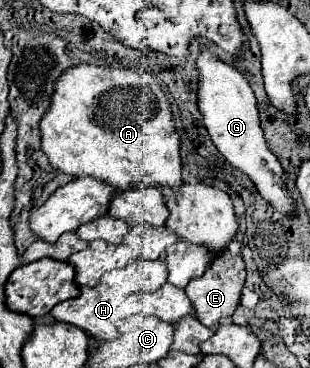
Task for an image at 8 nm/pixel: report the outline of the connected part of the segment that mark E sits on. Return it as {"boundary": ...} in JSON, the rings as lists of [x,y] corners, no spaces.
{"boundary":[[[224,250],[222,254],[218,254],[210,266],[206,268],[206,272],[200,278],[194,278],[188,286],[186,286],[186,296],[190,298],[194,310],[196,310],[196,318],[208,326],[208,328],[216,328],[222,320],[230,318],[240,302],[240,294],[244,288],[244,280],[246,280],[246,272],[244,272],[244,260],[240,256],[232,256],[228,250]]]}

